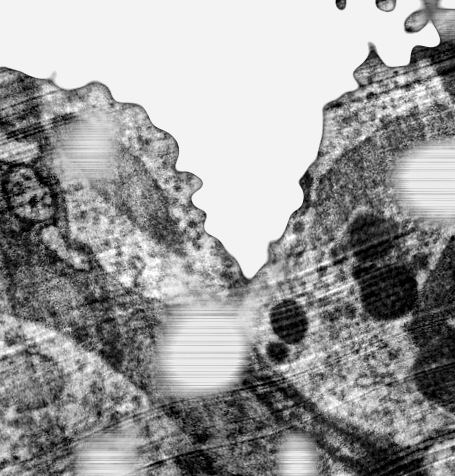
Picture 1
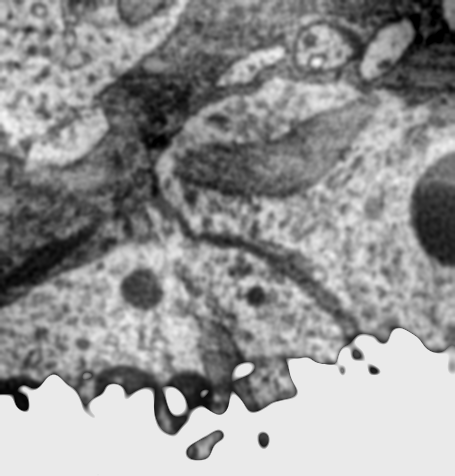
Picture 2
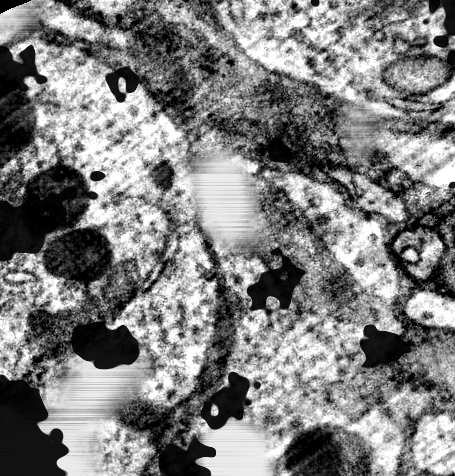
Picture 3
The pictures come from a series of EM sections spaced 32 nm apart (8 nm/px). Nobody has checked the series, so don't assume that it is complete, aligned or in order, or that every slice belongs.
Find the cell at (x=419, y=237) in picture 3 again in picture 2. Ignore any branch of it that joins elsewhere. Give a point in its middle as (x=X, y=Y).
(x=337, y=45)

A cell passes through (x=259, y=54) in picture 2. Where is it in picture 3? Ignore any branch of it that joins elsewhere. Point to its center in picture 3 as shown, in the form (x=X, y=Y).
(x=366, y=196)

